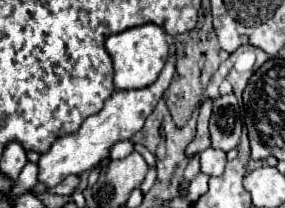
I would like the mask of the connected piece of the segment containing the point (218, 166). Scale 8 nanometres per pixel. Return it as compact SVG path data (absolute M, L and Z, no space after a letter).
M206 148L200 154L200 170L208 176L222 176L226 168L226 154L216 148Z

